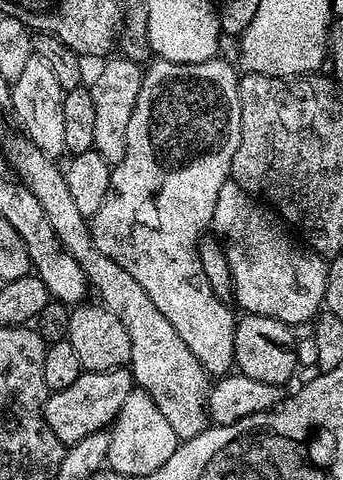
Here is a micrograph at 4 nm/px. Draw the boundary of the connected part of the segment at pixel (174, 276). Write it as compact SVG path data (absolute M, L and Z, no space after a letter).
M216 56L210 61L190 65L160 59L148 62L149 69L147 65L141 74L135 111L131 111L131 120L127 123L127 151L123 151L123 159L112 166L107 199L103 199L103 207L91 218L89 227L96 249L103 251L107 259L115 259L135 283L143 286L155 307L163 311L210 375L225 375L234 368L237 326L230 306L211 291L197 250L197 244L213 225L219 191L231 179L231 159L235 159L235 147L239 147L241 138L239 73L235 65L233 70L231 62L221 60Z

